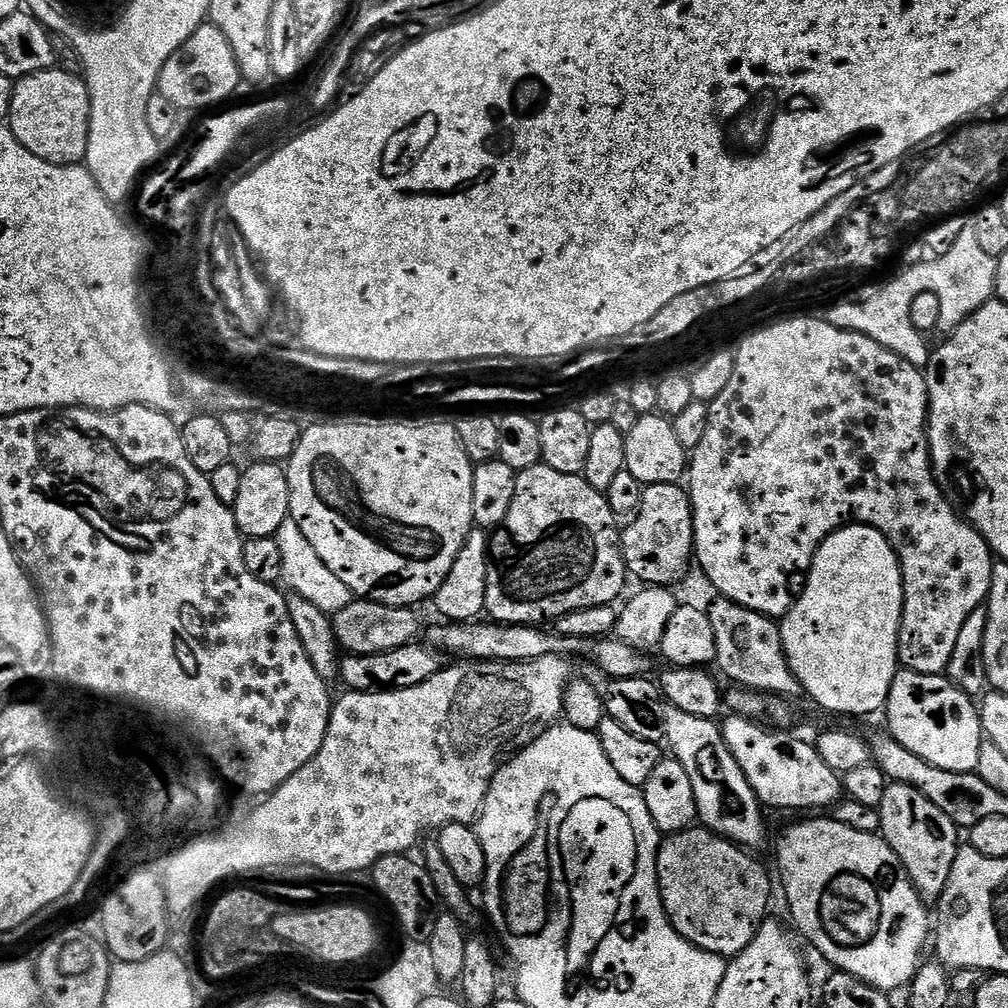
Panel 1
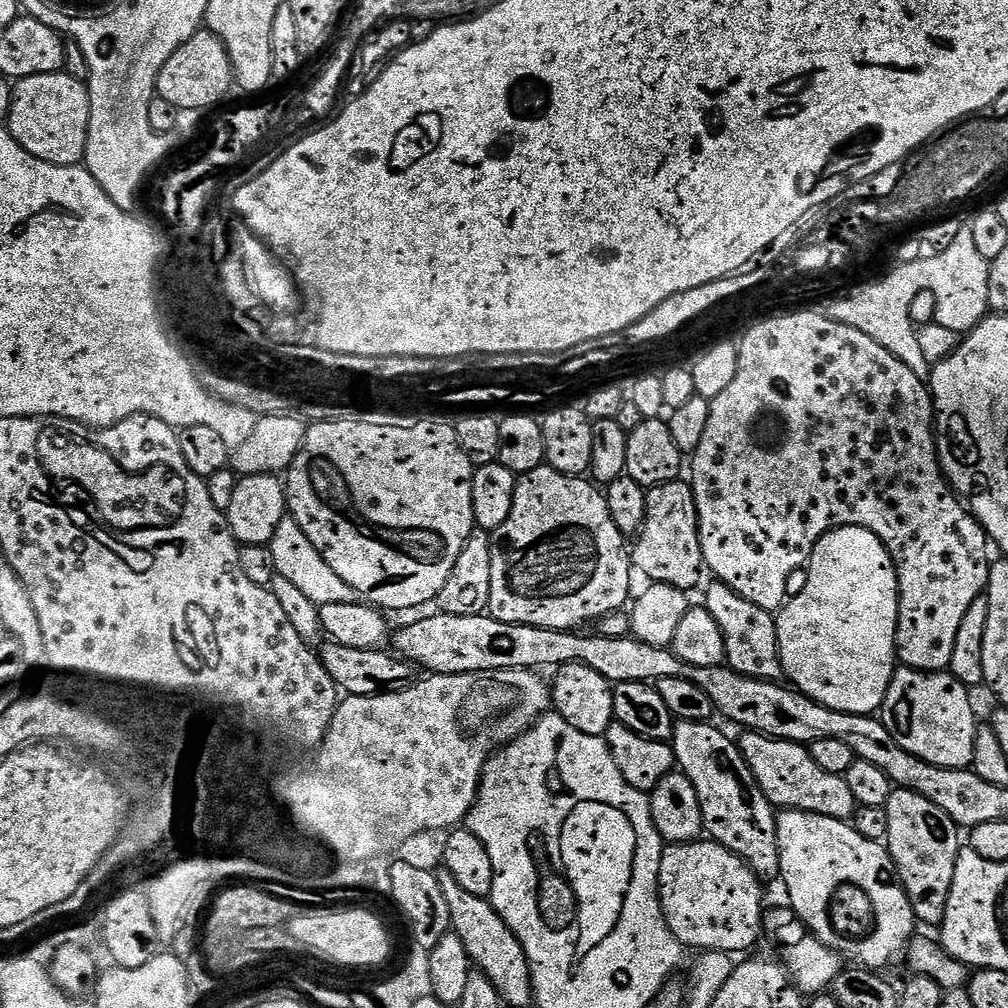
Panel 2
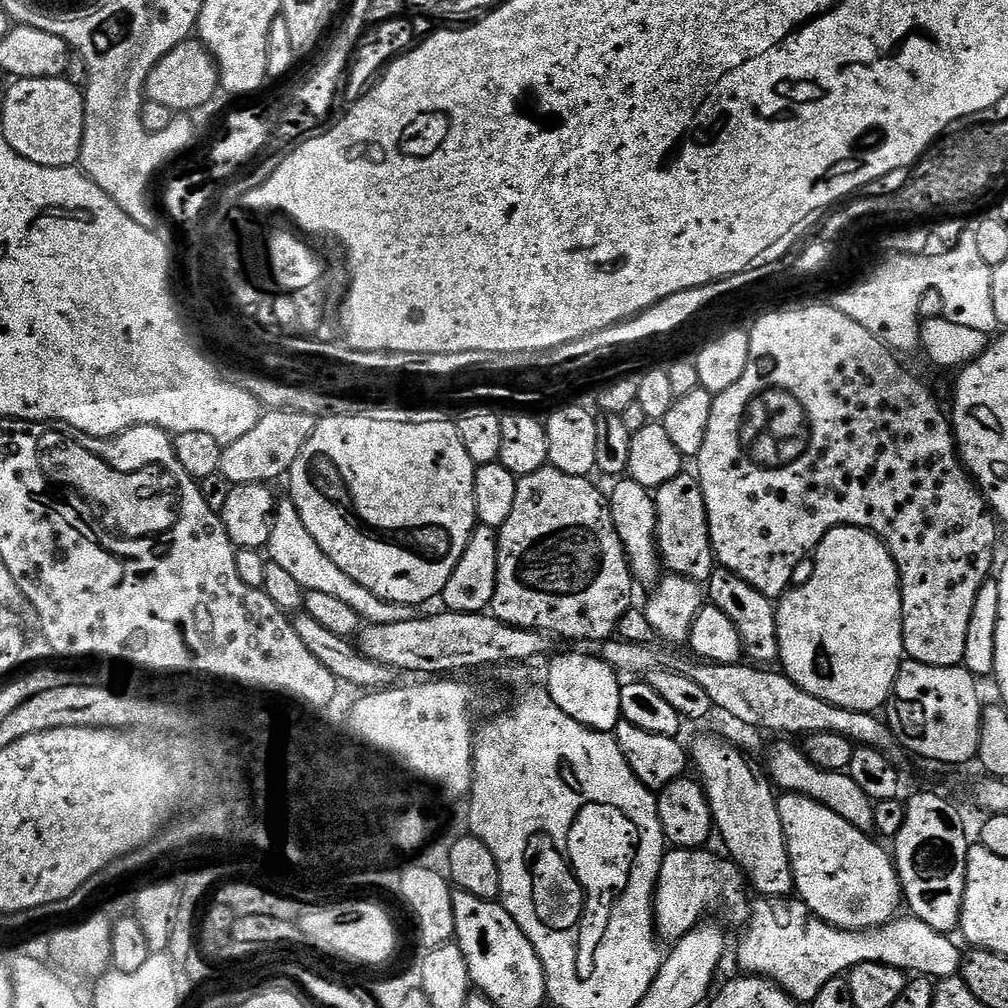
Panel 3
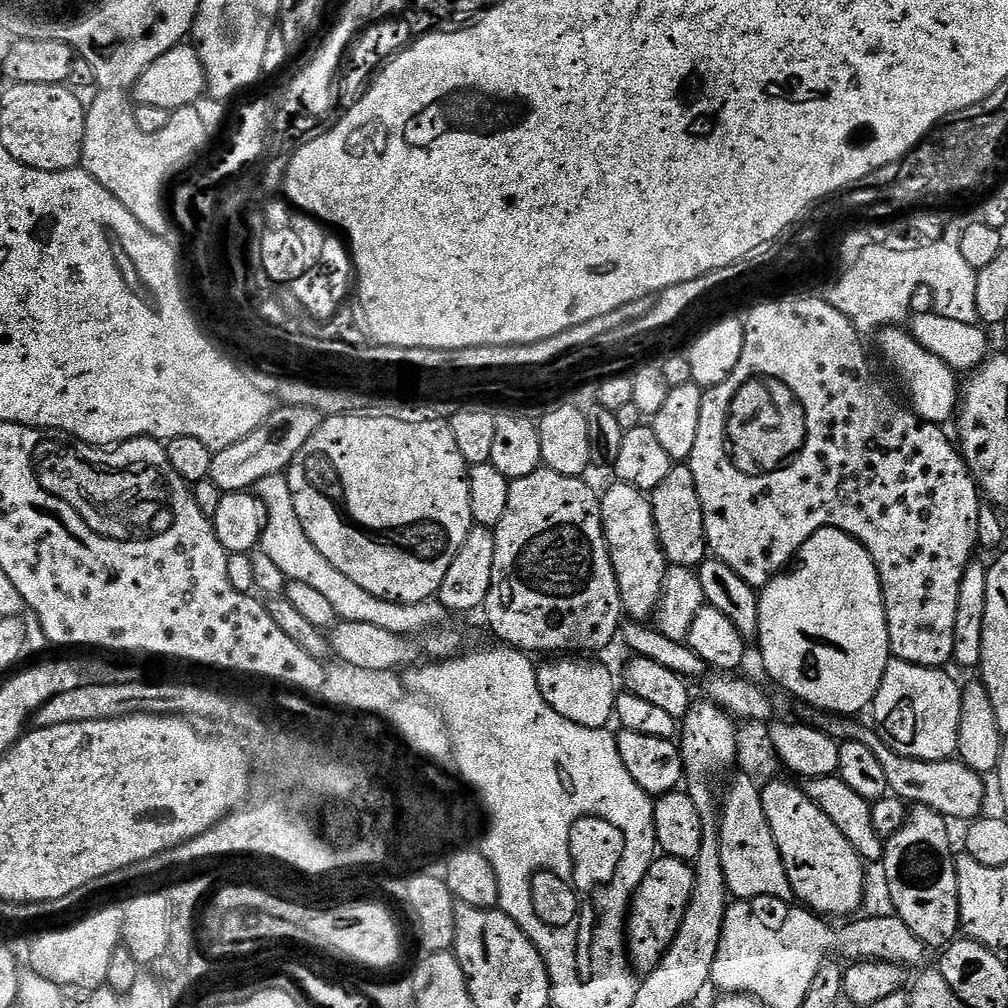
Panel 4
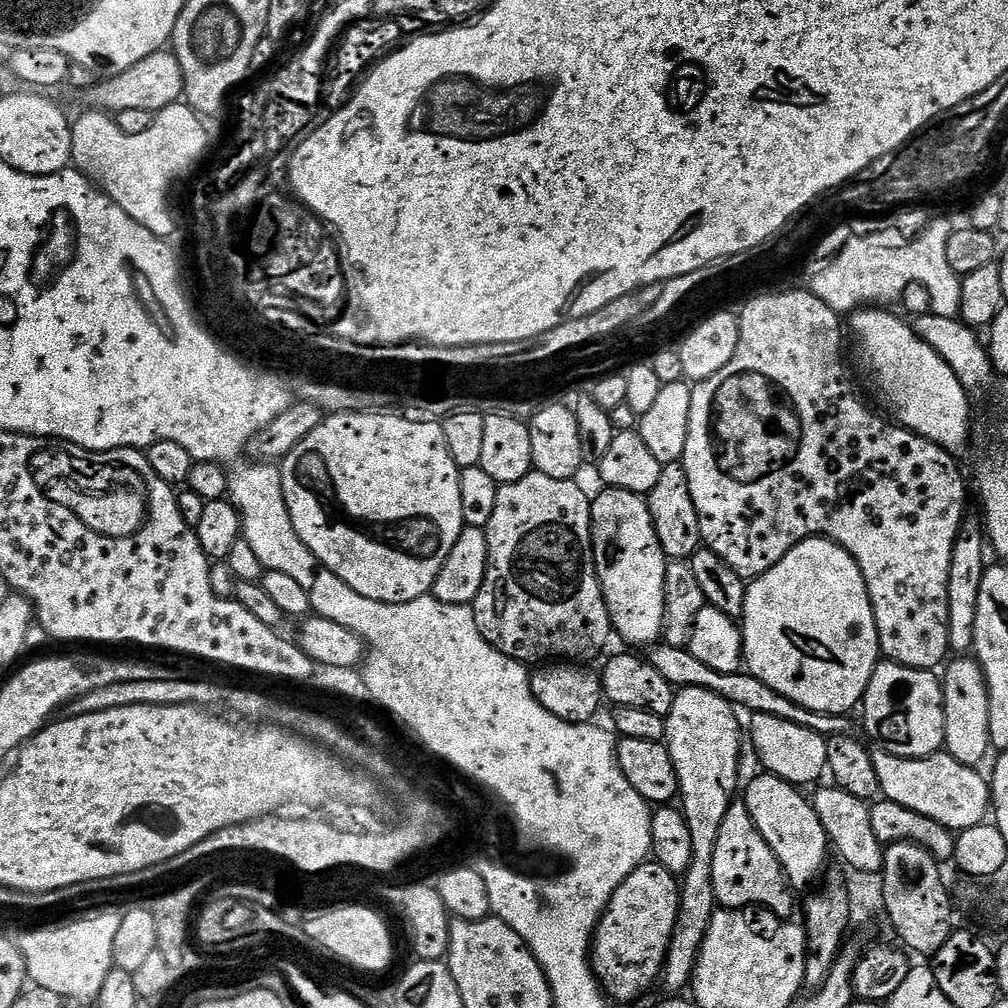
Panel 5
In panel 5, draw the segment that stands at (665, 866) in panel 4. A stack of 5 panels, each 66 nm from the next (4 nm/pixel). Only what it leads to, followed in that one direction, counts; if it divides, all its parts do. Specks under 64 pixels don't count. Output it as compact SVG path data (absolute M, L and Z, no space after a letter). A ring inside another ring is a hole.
M639 864L634 874L618 886L596 926L590 953L597 979L613 1001L628 1004L650 991L652 983L661 979L679 913L680 884L661 864Z

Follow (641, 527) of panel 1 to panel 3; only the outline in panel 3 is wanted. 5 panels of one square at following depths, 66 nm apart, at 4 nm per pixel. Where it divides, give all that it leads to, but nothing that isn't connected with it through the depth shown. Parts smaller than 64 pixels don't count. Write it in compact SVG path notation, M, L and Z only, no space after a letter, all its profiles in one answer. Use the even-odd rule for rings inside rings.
M681 474L655 489L656 547L663 567L673 576L707 582L714 571L712 543L708 537L706 506L700 482L692 474Z

